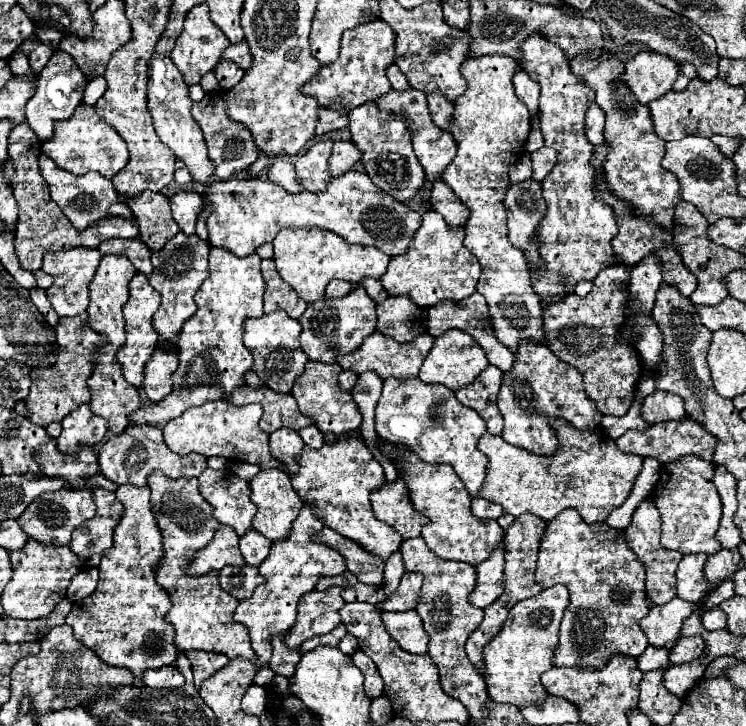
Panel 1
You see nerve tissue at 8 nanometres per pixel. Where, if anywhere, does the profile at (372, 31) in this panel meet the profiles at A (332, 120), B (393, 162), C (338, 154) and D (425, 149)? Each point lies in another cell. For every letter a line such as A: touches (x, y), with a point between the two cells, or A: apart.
A: touches (335, 110)
B: touches (361, 105)
C: apart
D: touches (383, 93)

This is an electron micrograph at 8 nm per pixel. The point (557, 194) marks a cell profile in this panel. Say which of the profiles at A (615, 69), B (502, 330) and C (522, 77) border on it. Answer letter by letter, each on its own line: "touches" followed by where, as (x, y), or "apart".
A: touches (582, 80)
B: touches (532, 286)
C: touches (536, 83)

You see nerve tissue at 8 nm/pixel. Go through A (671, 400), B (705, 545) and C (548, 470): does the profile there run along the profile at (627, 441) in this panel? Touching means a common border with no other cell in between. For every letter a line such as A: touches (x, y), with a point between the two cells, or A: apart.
A: touches (669, 421)
B: touches (686, 456)
C: touches (625, 453)

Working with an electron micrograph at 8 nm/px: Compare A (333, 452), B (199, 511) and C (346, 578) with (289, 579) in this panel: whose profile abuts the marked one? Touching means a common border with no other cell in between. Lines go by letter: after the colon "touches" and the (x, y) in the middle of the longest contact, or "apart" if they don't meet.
A: touches (314, 513)
B: touches (248, 635)
C: touches (328, 576)

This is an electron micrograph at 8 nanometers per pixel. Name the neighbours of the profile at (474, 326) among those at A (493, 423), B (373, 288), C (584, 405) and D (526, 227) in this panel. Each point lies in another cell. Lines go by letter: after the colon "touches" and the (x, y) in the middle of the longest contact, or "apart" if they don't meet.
A: touches (497, 367)
B: apart
C: touches (512, 364)
D: apart

